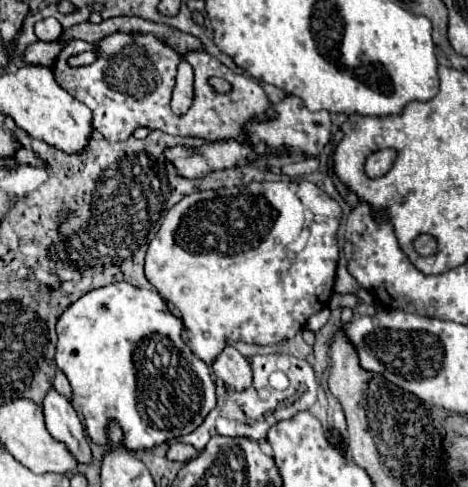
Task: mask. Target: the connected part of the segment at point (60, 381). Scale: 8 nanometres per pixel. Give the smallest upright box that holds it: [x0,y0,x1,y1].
[55,370,73,400]

